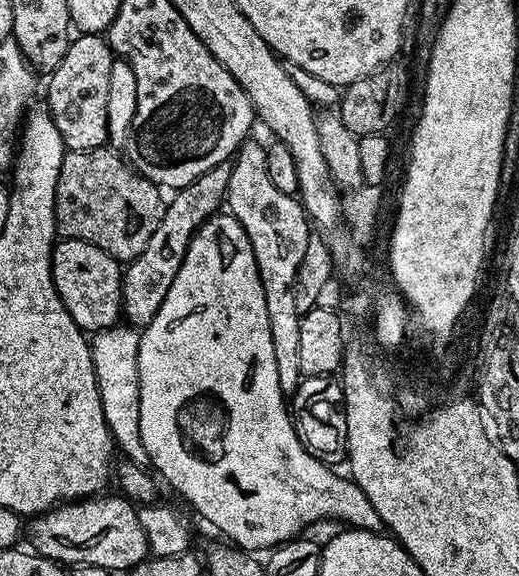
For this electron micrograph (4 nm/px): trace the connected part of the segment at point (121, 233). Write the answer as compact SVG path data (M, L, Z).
M110 145L92 150L67 150L61 160L55 193L55 229L60 239L80 238L126 264L145 252L167 202L164 191L140 174Z

